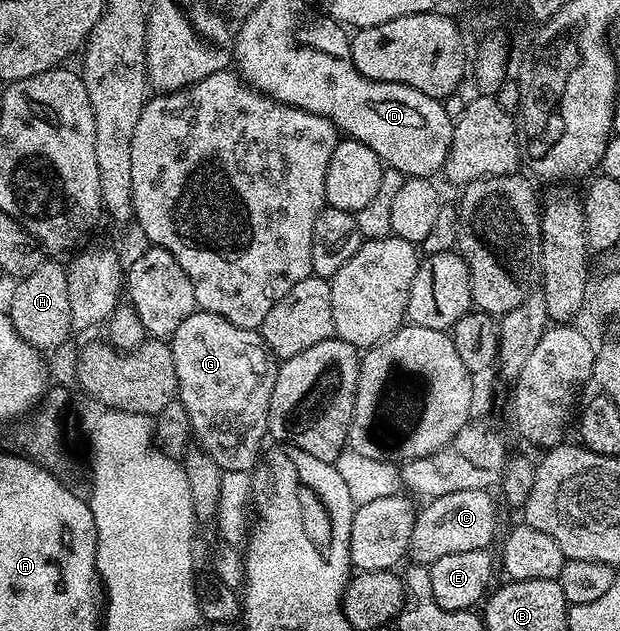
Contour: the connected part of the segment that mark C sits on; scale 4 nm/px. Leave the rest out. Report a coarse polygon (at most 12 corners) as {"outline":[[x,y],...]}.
{"outline":[[487,488],[431,498],[416,514],[410,557],[488,549],[496,501]]}

